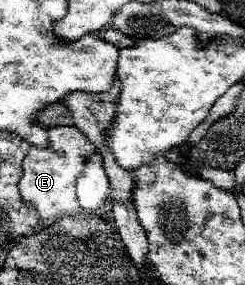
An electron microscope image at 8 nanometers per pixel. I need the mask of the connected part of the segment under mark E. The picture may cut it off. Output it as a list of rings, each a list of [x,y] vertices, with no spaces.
[[[53,127],[49,129],[49,147],[31,147],[23,159],[23,177],[19,179],[19,191],[25,203],[39,209],[43,219],[63,217],[77,213],[81,207],[75,195],[75,179],[83,169],[85,159],[95,153],[95,147],[77,127]]]

